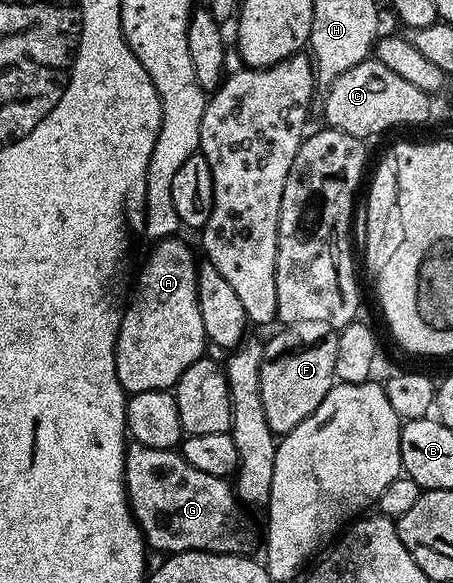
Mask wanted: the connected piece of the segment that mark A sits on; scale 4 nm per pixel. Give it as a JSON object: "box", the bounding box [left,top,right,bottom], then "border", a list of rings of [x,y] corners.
{"box":[114,236,208,394],"border":[[[172,236],[153,246],[150,258],[138,273],[138,290],[133,290],[122,315],[114,358],[116,375],[127,394],[173,390],[180,375],[208,349],[198,302],[199,262],[194,261],[193,251],[178,240]]]}

